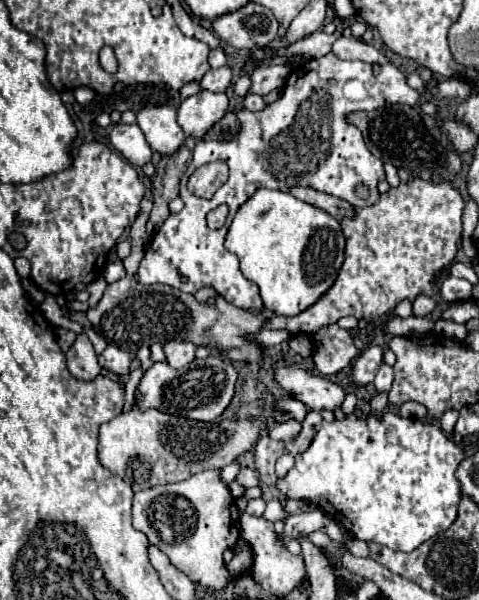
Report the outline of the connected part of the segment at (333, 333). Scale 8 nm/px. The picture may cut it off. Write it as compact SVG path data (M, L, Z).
M338 324L324 326L314 334L313 360L324 376L332 376L350 366L356 354L356 346Z

